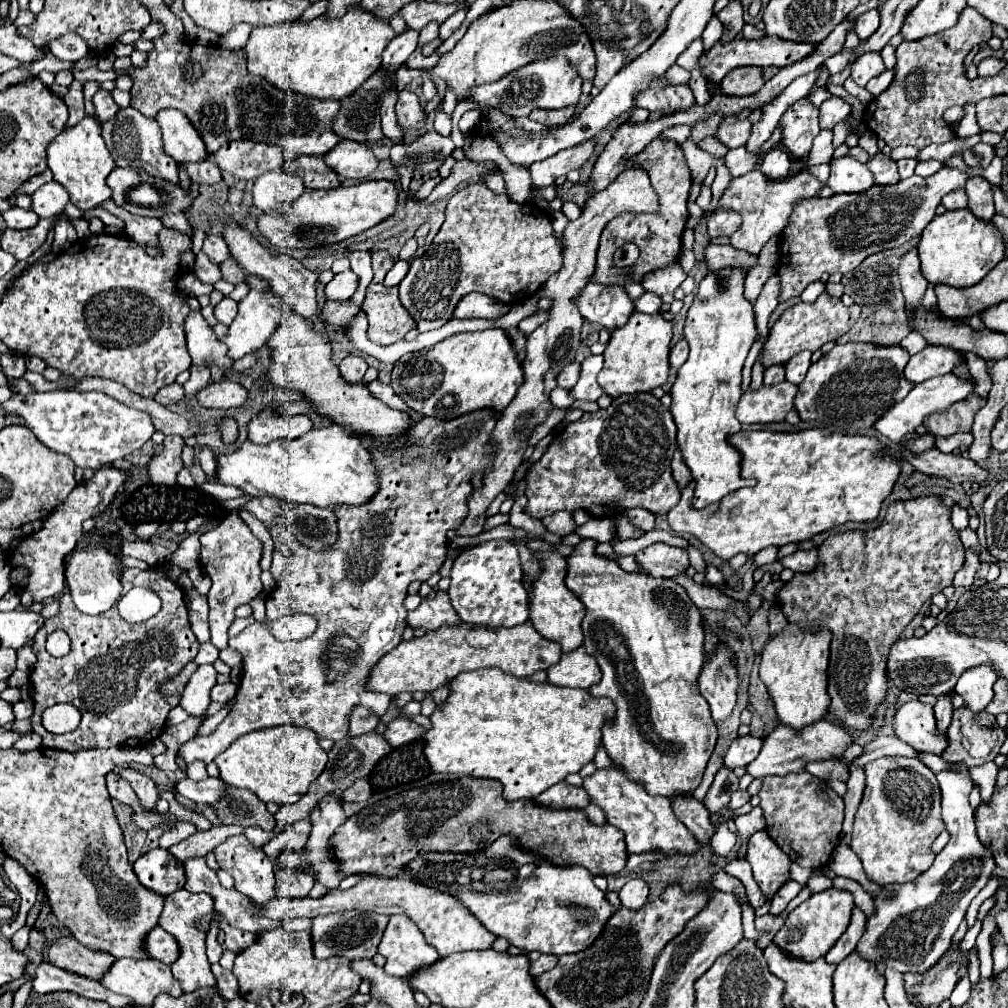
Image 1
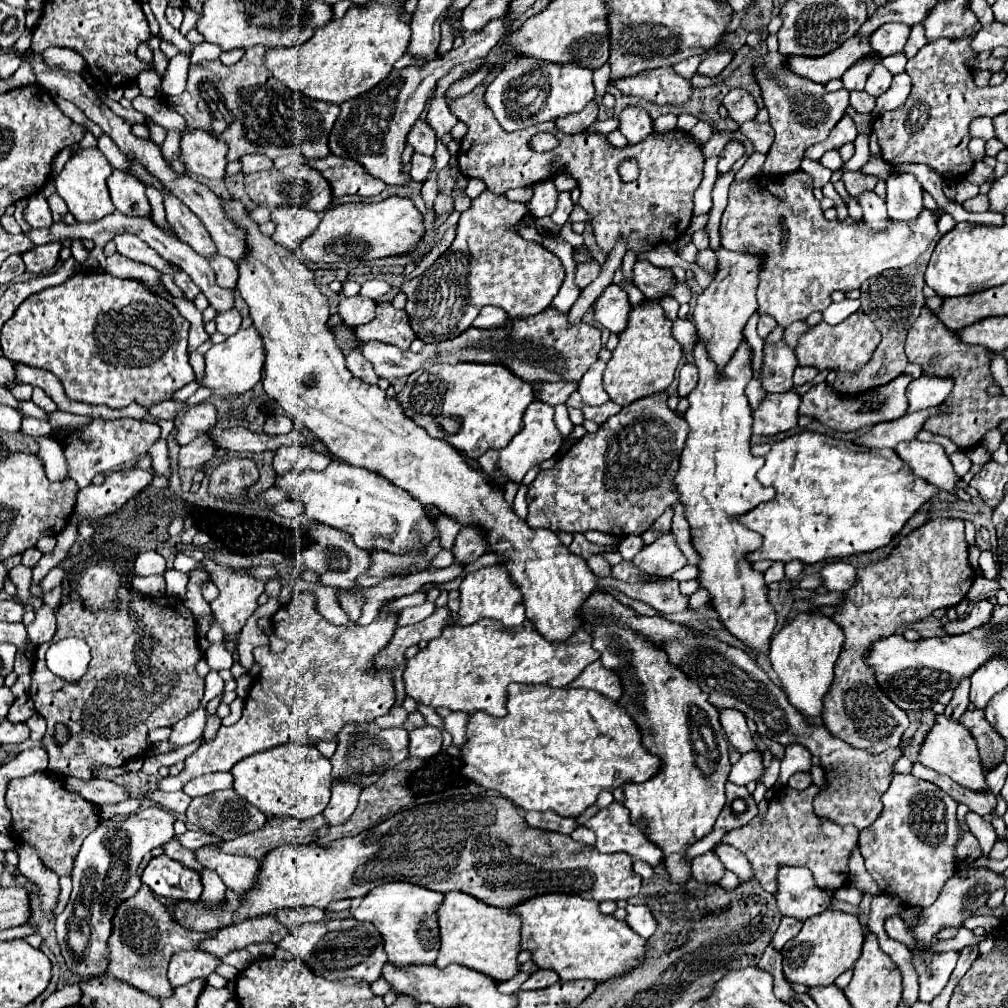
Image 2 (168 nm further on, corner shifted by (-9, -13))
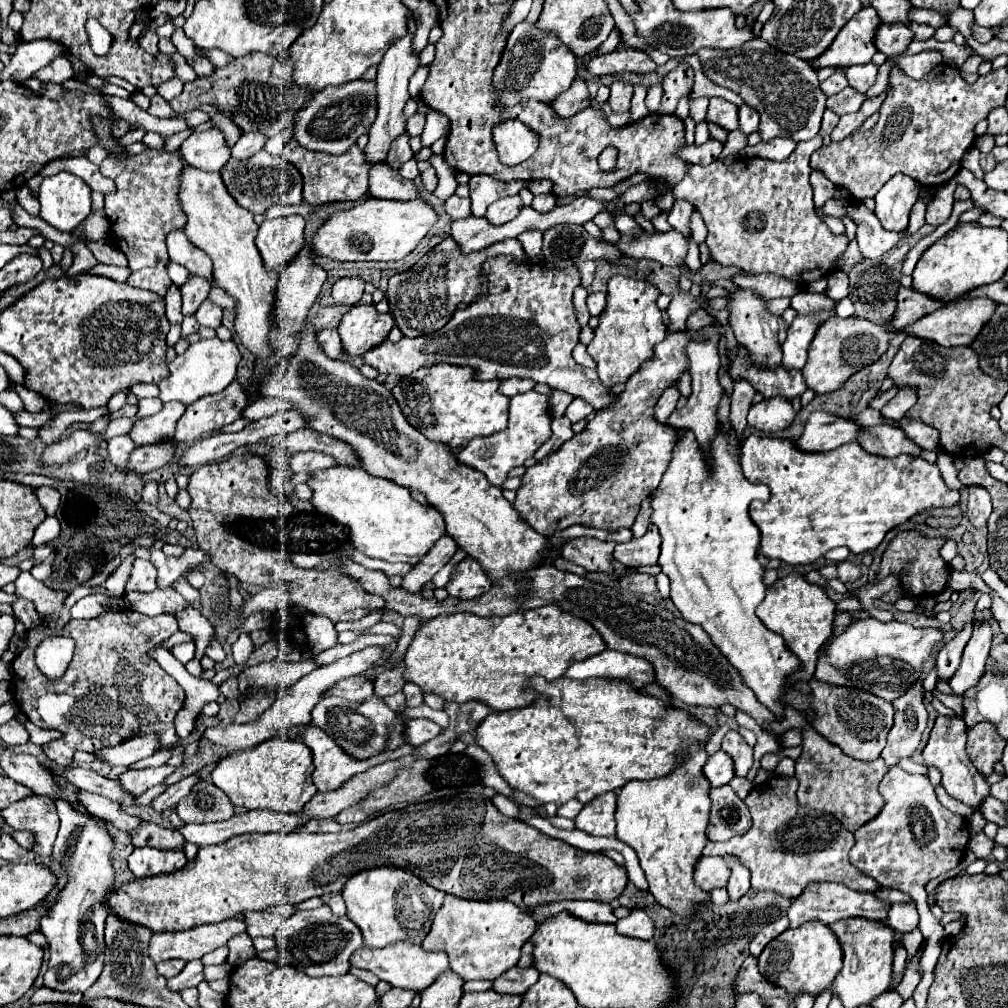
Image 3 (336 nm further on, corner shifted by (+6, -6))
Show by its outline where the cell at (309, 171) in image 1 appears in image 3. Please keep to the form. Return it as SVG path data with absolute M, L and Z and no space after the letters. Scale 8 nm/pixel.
M258 151L256 155L252 155L246 161L238 161L238 159L230 159L226 163L226 167L220 171L222 181L226 183L230 195L238 201L238 205L242 205L244 209L252 211L252 213L264 213L268 207L276 205L276 203L284 203L284 205L300 205L302 203L302 177L300 171L288 163L282 155L270 155L268 151Z

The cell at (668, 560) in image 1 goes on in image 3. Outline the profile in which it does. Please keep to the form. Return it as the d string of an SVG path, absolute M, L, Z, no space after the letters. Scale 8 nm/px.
M650 525L644 537L616 545L614 549L614 559L618 559L626 567L658 565L658 555L660 555L660 535L656 525Z

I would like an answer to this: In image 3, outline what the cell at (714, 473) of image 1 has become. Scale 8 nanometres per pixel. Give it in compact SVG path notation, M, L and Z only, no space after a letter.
M680 429L680 439L678 439L678 443L676 443L676 447L674 447L674 451L672 451L672 461L670 461L670 465L668 465L668 469L666 469L666 473L664 473L664 477L662 477L662 481L660 481L660 485L656 487L656 491L652 491L652 495L650 495L652 503L650 503L650 505L652 505L652 509L654 509L654 513L652 513L652 523L658 527L660 537L662 537L658 565L662 567L662 573L666 573L666 575L670 577L670 599L672 599L672 603L676 605L676 609L682 613L682 617L684 617L686 621L690 621L690 623L694 623L694 625L700 625L700 627L710 635L712 643L714 643L714 645L720 649L720 653L740 671L740 675L744 677L744 683L756 693L758 701L760 701L762 705L766 705L768 709L772 709L776 715L782 715L784 701L780 701L780 697L782 697L784 687L786 687L786 677L788 677L792 671L796 671L796 669L800 667L800 661L784 647L782 637L776 635L774 631L768 631L768 627L766 627L766 625L756 617L756 613L754 613L756 607L758 607L758 605L762 603L762 599L764 599L766 585L762 583L764 567L762 567L762 565L758 563L758 559L756 559L756 549L758 549L758 545L760 545L760 531L758 531L758 527L752 523L752 519L750 519L750 515L748 515L748 505L750 505L750 501L754 501L754 499L766 501L768 497L770 497L770 489L768 489L766 485L762 485L762 483L750 483L750 481L742 475L742 469L740 469L740 441L738 441L738 435L736 435L734 429L730 429L730 431L718 429L718 431L716 431L716 437L710 441L708 451L704 451L704 449L700 447L700 443L696 441L696 435L694 435L690 429Z

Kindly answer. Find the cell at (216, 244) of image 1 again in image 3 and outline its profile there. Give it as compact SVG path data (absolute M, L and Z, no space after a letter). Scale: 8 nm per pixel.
M188 275L188 281L180 287L182 291L182 313L196 313L200 303L206 299L208 291L212 287L212 281L204 281L202 277Z

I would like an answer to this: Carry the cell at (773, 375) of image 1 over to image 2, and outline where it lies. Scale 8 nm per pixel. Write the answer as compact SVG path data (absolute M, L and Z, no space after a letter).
M779 340L775 344L765 342L765 346L763 346L763 366L761 366L761 372L759 372L759 380L761 380L765 392L789 392L793 388L793 370L795 368L797 368L795 350L789 348L785 340Z

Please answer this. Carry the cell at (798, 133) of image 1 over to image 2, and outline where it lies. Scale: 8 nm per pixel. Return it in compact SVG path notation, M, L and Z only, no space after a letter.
M767 52L761 58L761 62L755 66L755 80L761 88L765 108L769 110L769 122L775 130L775 142L767 152L763 174L781 176L787 172L795 172L799 170L803 152L809 146L827 140L833 126L841 120L845 108L849 106L849 92L845 88L827 92L823 84L797 76L787 68L787 58L781 52Z

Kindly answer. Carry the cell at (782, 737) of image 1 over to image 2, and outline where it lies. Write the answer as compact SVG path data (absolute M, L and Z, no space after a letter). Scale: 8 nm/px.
M797 772L789 778L789 786L795 788L795 790L803 790L807 786L811 786L813 780L811 780L811 774L809 772Z

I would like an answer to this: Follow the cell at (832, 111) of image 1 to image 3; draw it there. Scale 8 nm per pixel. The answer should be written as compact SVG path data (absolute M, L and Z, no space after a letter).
M826 109L824 117L822 117L822 127L820 127L820 137L826 137L826 135L830 135L830 133L834 131L834 127L836 127L836 125L838 125L838 115L836 115L834 111Z

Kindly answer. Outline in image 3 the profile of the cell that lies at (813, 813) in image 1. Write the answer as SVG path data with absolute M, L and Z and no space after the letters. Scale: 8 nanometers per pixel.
M772 775L764 785L756 785L750 795L746 797L746 805L752 815L752 827L744 835L732 837L724 843L716 843L708 839L708 845L704 845L704 855L736 855L742 859L742 863L750 869L752 875L752 889L756 891L774 891L780 893L782 897L798 897L806 883L810 881L834 881L834 883L844 883L852 887L860 887L862 891L876 891L878 885L870 877L864 877L856 867L850 865L848 861L848 851L854 845L854 835L842 827L840 821L836 821L832 815L816 809L806 809L796 803L796 789L798 781L796 777L780 777Z

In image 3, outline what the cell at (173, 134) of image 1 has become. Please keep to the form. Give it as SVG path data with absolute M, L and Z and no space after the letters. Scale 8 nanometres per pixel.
M218 129L192 133L180 145L180 151L190 167L202 171L220 171L230 159L230 149L226 147L226 139Z

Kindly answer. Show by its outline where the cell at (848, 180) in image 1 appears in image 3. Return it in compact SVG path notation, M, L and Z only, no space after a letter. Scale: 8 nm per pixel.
M848 203L846 215L856 223L856 239L864 259L876 259L898 245L900 233L888 233L864 203Z

